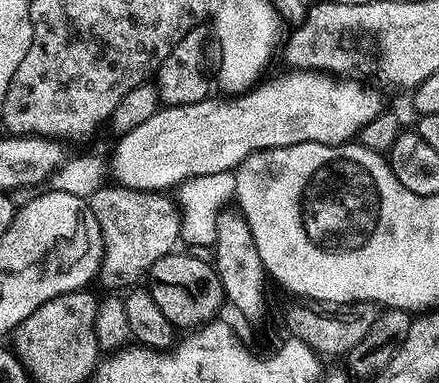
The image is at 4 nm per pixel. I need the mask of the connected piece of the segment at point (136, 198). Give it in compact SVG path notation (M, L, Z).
M98 188L87 199L101 226L105 249L99 278L109 286L129 288L148 275L155 260L174 253L176 246L173 245L178 245L181 236L181 211L178 203L174 199L172 202L165 192L112 189Z

